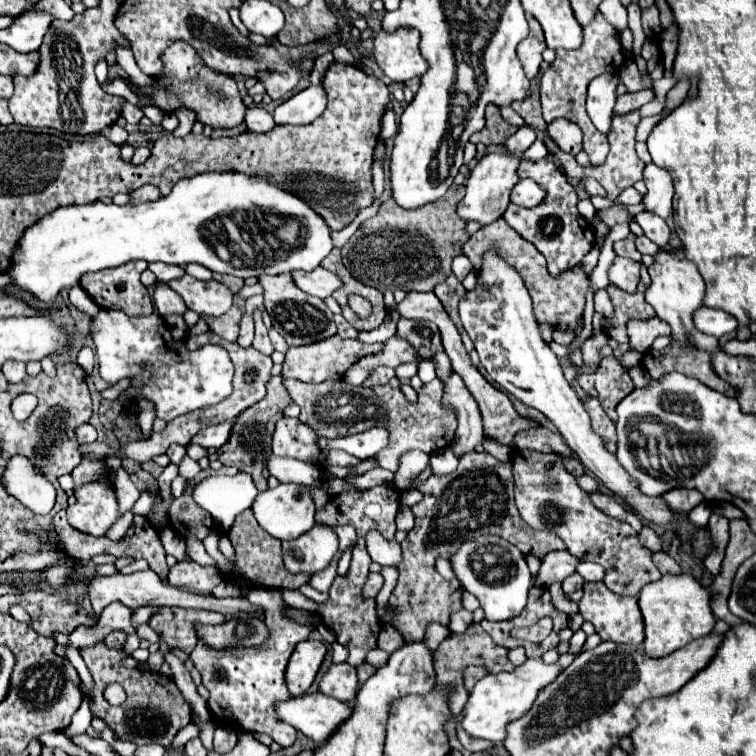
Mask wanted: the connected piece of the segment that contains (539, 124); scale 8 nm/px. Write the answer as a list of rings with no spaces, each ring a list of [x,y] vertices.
[[[529,95],[527,99],[513,103],[511,107],[527,121],[527,125],[531,125],[531,127],[535,127],[539,131],[545,131],[547,129],[547,123],[541,117],[541,107],[539,107],[539,99],[537,97]]]

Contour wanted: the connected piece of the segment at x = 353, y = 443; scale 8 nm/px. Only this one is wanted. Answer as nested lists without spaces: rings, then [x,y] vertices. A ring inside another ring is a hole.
[[[371,429],[371,431],[363,431],[359,435],[351,435],[351,437],[339,437],[339,439],[317,439],[317,447],[321,451],[329,451],[329,449],[343,449],[351,455],[355,455],[357,459],[367,459],[377,455],[381,449],[385,449],[389,443],[389,435],[387,429]]]

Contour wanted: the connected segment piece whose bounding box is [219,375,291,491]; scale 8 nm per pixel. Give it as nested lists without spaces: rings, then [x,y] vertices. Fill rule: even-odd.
[[[281,375],[273,377],[267,383],[267,395],[265,399],[261,399],[259,403],[255,403],[253,407],[245,409],[231,431],[231,439],[219,449],[219,461],[223,465],[233,465],[239,471],[245,471],[253,477],[253,483],[259,491],[267,489],[267,479],[269,479],[269,471],[267,471],[267,457],[271,455],[271,437],[273,437],[273,429],[275,423],[283,417],[283,409],[291,403],[291,397],[287,393],[287,389],[281,383]]]

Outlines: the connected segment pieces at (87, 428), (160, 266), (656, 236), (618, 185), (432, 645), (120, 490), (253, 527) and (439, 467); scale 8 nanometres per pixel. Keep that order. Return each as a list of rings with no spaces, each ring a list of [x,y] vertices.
[[[89,423],[81,425],[79,429],[75,429],[75,435],[77,435],[77,441],[79,443],[91,443],[91,441],[97,439],[97,431]]]
[[[149,263],[149,269],[157,275],[161,281],[171,281],[175,277],[181,277],[185,271],[179,265],[169,265],[169,263]]]
[[[645,211],[645,213],[635,215],[635,221],[641,225],[643,233],[645,233],[653,243],[657,243],[657,245],[667,245],[667,243],[669,243],[671,231],[669,231],[665,219],[661,219],[659,215]]]
[[[633,111],[633,113],[623,115],[623,117],[613,117],[613,125],[611,125],[611,131],[607,135],[611,149],[609,149],[609,155],[607,155],[607,159],[605,159],[603,165],[587,165],[587,167],[581,167],[575,161],[573,155],[563,153],[559,147],[555,147],[555,143],[549,137],[545,139],[545,145],[547,145],[549,153],[563,165],[563,171],[565,171],[567,177],[579,177],[579,179],[593,177],[593,179],[597,179],[607,189],[609,199],[615,199],[625,187],[631,187],[633,183],[637,183],[637,181],[643,179],[643,167],[645,167],[645,163],[635,153],[635,129],[639,125],[639,119],[641,119],[639,111]]]
[[[433,623],[429,629],[427,629],[427,635],[423,637],[423,643],[429,647],[429,651],[435,651],[439,647],[439,643],[449,635],[451,631],[439,623]]]
[[[119,468],[112,473],[111,481],[118,499],[119,516],[129,511],[140,497],[140,493],[130,480],[130,475],[123,469]]]
[[[247,509],[243,515],[239,515],[233,523],[233,529],[229,531],[229,541],[235,549],[235,559],[231,561],[231,573],[227,575],[227,579],[235,581],[241,587],[249,587],[249,589],[261,589],[261,587],[269,587],[269,589],[299,589],[301,585],[305,585],[309,581],[309,575],[303,573],[289,573],[283,567],[283,559],[281,559],[281,541],[271,537],[265,529],[259,527],[257,519],[253,517],[253,511]]]
[[[445,447],[443,451],[435,451],[435,453],[431,455],[431,467],[433,467],[433,473],[443,475],[443,473],[455,471],[457,461],[459,461],[459,459],[455,457],[455,453],[451,453],[451,447]]]

